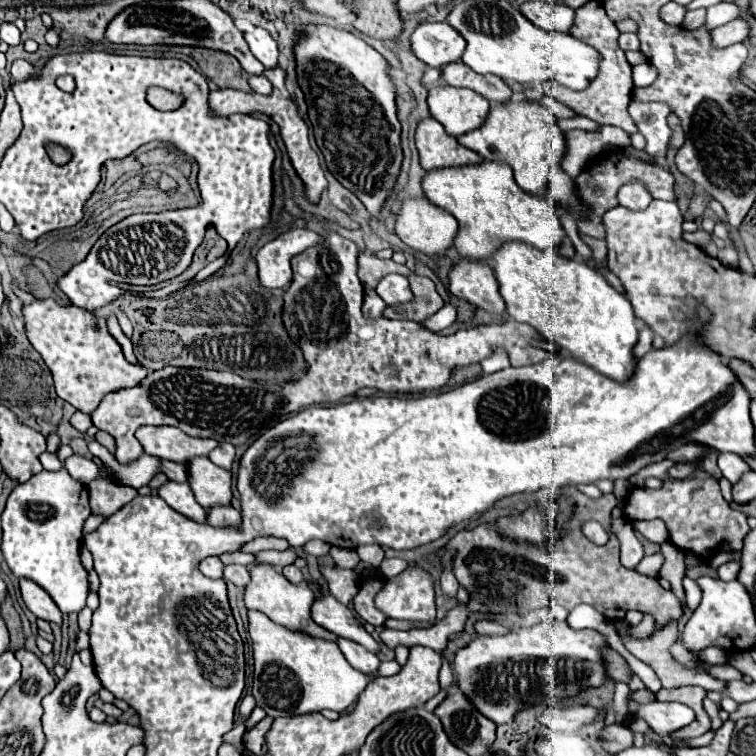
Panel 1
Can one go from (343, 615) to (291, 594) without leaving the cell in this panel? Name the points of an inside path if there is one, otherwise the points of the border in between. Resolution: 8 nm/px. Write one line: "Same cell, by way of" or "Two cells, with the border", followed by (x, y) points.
Two cells, with the border (317, 595), (314, 599), (314, 604), (310, 607), (312, 619), (322, 629), (331, 631), (337, 637)

